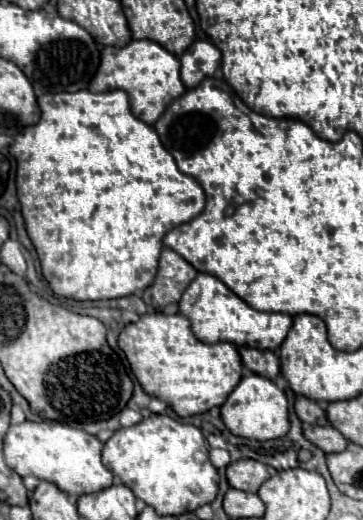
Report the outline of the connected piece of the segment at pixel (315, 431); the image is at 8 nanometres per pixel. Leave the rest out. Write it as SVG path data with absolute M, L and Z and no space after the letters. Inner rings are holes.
M304 424L302 434L304 434L304 438L308 438L314 446L324 450L326 454L342 452L346 448L344 436L332 426L308 426L308 424Z

